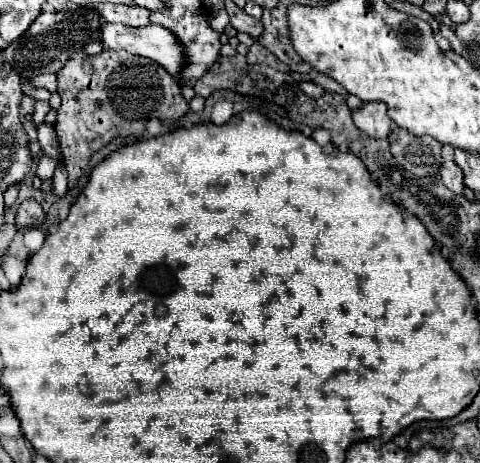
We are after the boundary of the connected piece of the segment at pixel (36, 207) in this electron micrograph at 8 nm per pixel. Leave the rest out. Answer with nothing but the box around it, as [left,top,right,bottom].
[17,199,45,229]

